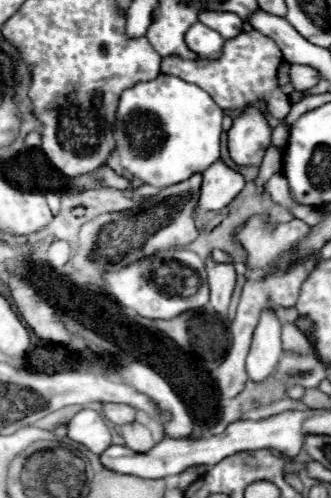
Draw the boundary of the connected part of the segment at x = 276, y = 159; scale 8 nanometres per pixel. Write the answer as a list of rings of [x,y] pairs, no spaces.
[[[270,145],[270,147],[266,149],[264,161],[262,161],[262,165],[260,165],[260,175],[258,175],[258,179],[256,179],[258,191],[262,191],[262,187],[268,183],[268,179],[270,179],[274,173],[278,173],[280,167],[282,167],[282,155],[280,155],[280,151],[278,151],[274,145]]]

